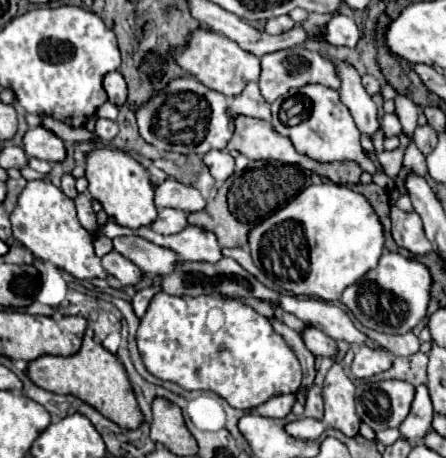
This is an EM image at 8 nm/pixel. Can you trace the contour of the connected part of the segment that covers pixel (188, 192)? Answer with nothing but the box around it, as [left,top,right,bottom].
[154,178,206,212]

